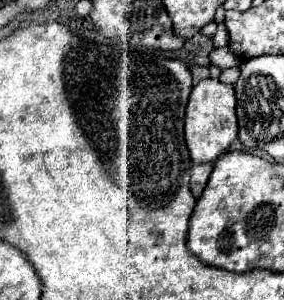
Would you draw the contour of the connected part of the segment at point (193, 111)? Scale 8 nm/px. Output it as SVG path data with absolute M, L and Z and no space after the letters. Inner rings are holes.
M217 79L199 81L189 97L185 115L185 141L193 163L215 161L223 155L229 145L237 139L237 115L235 115L235 93L233 85L225 85Z

